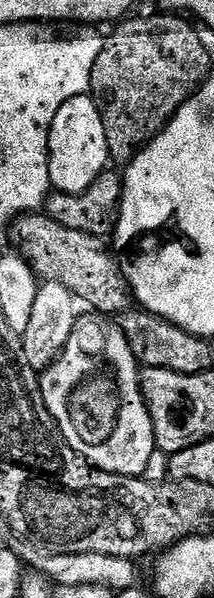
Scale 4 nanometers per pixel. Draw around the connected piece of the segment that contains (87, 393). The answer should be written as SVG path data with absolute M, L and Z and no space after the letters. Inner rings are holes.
M79 319L74 333L68 339L62 353L40 376L40 387L44 406L49 410L57 431L65 434L66 441L74 446L75 453L81 454L87 461L103 471L115 472L121 476L142 476L150 464L150 455L155 455L154 427L150 411L146 408L146 399L142 397L140 383L140 362L134 356L132 346L126 341L121 327L114 328L105 319ZM94 360L106 367L106 372L98 372L82 388L82 400L91 404L102 415L102 420L110 424L110 444L85 444L78 440L77 432L86 436L90 428L86 423L90 416L86 412L74 412L70 416L70 407L74 404L74 387L85 376L94 372Z

